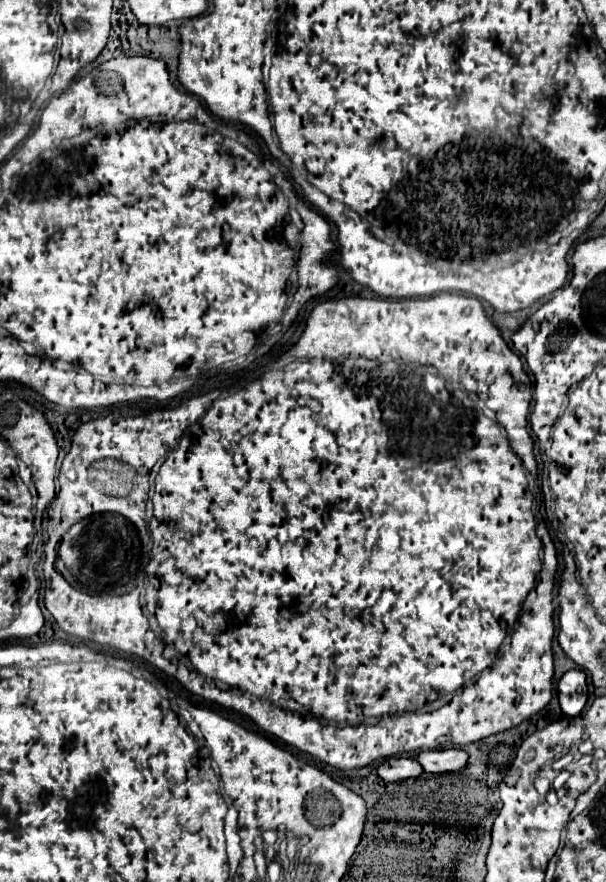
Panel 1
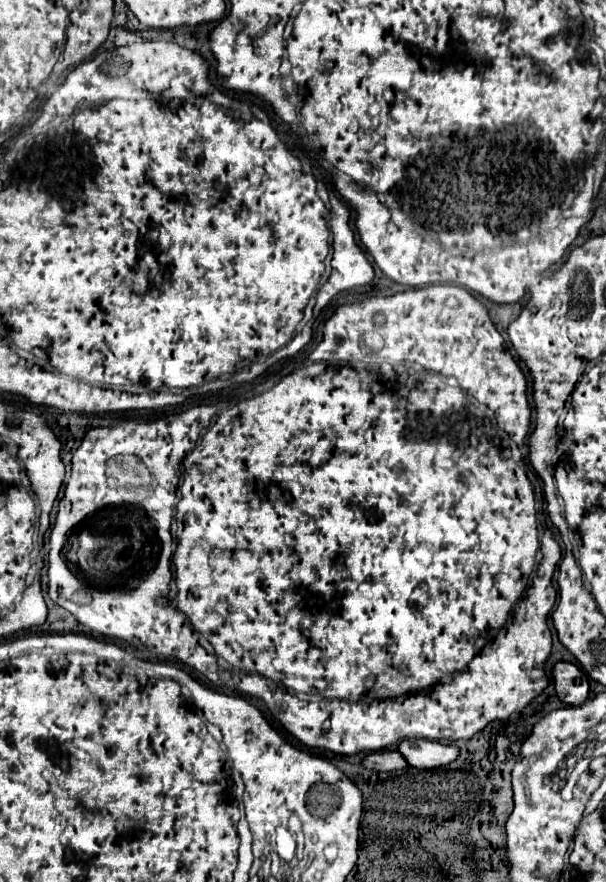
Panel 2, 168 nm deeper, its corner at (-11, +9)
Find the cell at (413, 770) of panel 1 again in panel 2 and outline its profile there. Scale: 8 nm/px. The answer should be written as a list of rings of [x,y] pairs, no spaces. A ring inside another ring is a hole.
[[[384,749],[380,753],[366,755],[364,761],[362,761],[362,765],[366,769],[372,769],[372,771],[396,771],[396,769],[404,769],[406,761],[402,759],[402,755],[398,751]]]

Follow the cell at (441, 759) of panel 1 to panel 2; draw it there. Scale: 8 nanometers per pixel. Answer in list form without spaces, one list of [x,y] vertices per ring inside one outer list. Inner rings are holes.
[[[424,739],[400,741],[396,751],[406,759],[410,767],[418,769],[442,767],[458,757],[458,749],[454,745],[444,745],[438,741],[424,741]]]

